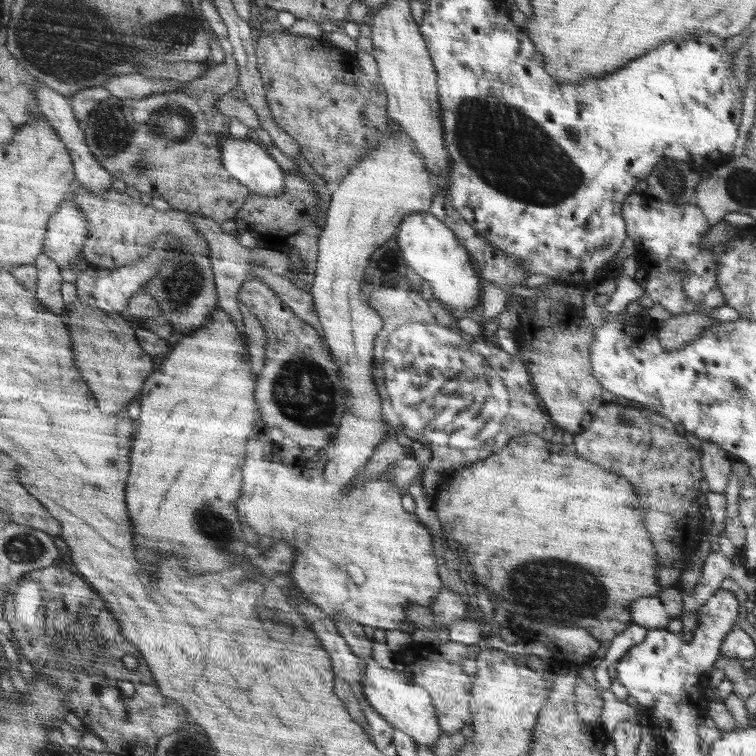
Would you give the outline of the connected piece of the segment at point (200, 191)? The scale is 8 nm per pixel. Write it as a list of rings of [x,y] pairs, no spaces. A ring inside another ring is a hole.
[[[226,56],[225,62],[219,66],[207,64],[204,75],[198,80],[185,83],[184,91],[179,88],[144,99],[122,99],[112,95],[88,118],[86,132],[90,148],[100,164],[114,177],[124,180],[128,186],[150,193],[153,198],[166,199],[179,211],[195,212],[218,224],[232,219],[241,210],[251,190],[230,176],[221,159],[221,142],[229,136],[231,118],[216,109],[216,102],[220,96],[231,93],[236,88],[239,84],[238,75],[240,72],[236,59]]]

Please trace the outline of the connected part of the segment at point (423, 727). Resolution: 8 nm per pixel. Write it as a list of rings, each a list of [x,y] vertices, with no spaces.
[[[374,659],[363,664],[362,690],[366,702],[394,728],[405,732],[414,741],[429,748],[441,738],[442,731],[436,718],[430,694],[414,683],[407,681],[397,670],[382,668]]]

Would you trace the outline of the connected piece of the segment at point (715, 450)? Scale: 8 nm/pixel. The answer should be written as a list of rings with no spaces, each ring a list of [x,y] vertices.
[[[701,441],[702,468],[705,469],[706,482],[711,492],[722,494],[728,486],[731,459],[727,450],[712,441]]]

